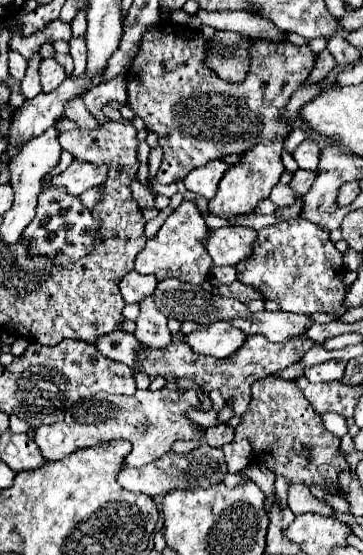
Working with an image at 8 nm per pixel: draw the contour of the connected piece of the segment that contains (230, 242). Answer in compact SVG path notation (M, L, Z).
M224 226L208 232L204 248L208 250L214 266L236 266L252 252L256 230L242 226Z

